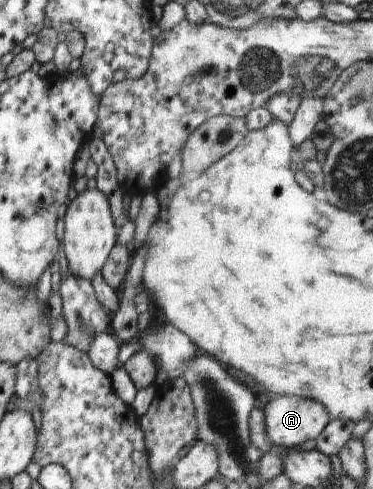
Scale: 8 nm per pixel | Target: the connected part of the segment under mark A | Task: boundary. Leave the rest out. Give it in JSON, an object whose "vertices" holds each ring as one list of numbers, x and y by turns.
{"vertices":[[276,396,264,409,270,443,293,446,316,437,331,421,322,403,313,398]]}

